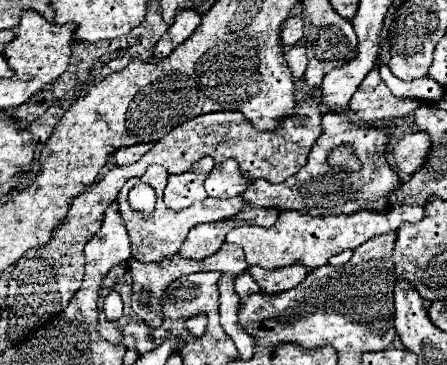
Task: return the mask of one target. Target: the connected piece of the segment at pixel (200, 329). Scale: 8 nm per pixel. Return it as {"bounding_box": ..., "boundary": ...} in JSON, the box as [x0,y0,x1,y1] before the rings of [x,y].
{"bounding_box":[188,314,206,336],"boundary":[[[202,314],[194,316],[192,320],[188,320],[188,330],[192,332],[192,336],[202,336],[206,330],[206,318]]]}

